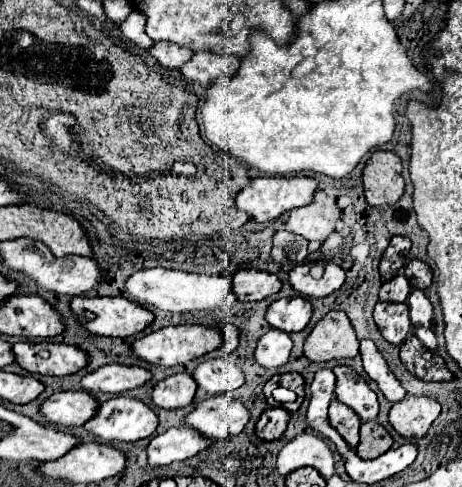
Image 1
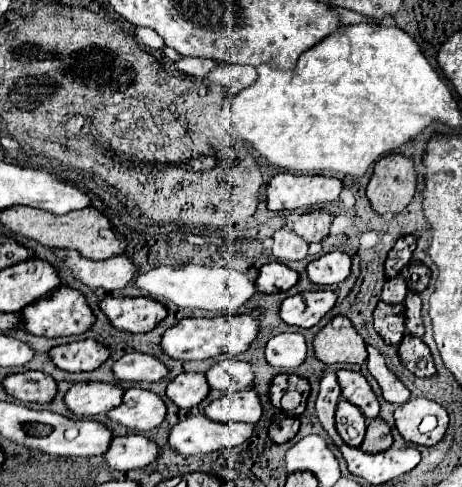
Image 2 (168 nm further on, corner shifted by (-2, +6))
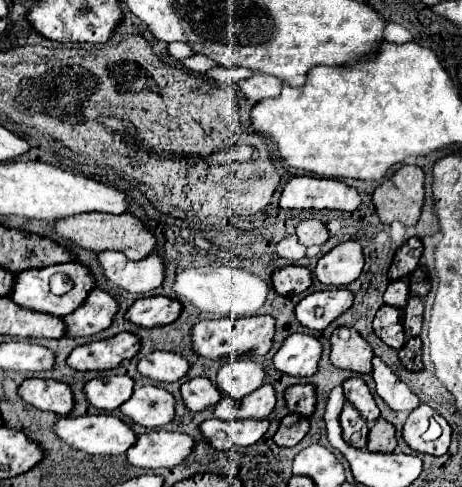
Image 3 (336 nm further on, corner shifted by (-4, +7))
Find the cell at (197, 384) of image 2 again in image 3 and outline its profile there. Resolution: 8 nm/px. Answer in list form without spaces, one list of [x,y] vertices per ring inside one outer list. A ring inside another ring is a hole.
[[[201,376],[201,378],[193,378],[185,384],[181,384],[181,398],[189,410],[199,412],[203,408],[215,406],[221,398],[221,392],[217,386],[213,386],[213,382],[209,378]]]

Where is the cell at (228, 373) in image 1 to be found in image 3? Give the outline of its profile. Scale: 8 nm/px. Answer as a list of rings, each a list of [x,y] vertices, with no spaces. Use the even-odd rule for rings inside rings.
[[[235,360],[219,368],[217,374],[217,386],[231,394],[235,400],[245,398],[253,390],[257,390],[263,384],[265,372],[263,368],[253,360]]]

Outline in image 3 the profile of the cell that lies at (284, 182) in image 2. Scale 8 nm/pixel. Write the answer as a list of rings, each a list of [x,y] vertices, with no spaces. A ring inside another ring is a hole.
[[[291,176],[285,184],[279,208],[305,208],[305,210],[357,210],[361,198],[355,188],[329,178]]]

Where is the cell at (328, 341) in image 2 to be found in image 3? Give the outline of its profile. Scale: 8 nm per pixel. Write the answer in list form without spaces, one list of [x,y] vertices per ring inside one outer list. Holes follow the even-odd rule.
[[[351,328],[351,336],[347,340],[341,340],[335,332],[331,334],[331,364],[345,370],[355,370],[361,374],[371,372],[371,358],[373,350],[363,336]]]

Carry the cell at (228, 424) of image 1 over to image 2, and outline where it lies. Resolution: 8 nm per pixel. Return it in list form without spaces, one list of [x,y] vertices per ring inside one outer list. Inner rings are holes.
[[[255,389],[223,395],[215,399],[211,405],[207,405],[205,415],[213,421],[223,421],[223,423],[233,423],[233,421],[243,421],[243,423],[257,423],[261,419],[261,399]]]

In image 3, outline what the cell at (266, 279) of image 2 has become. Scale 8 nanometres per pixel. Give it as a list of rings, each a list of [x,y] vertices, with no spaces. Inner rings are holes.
[[[285,266],[273,272],[271,284],[277,294],[299,294],[311,286],[311,272],[303,266]]]

